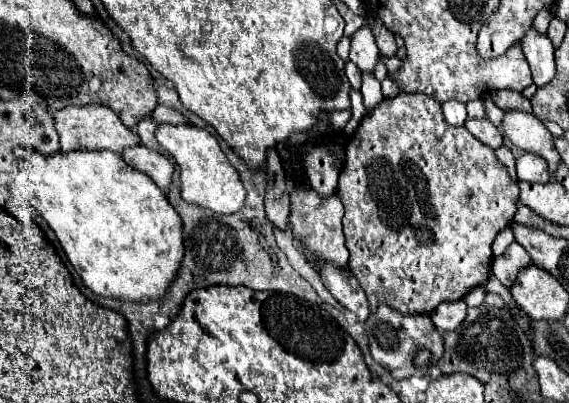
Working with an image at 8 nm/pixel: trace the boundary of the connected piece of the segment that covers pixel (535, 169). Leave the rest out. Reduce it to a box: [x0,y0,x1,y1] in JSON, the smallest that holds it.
[517,153,551,183]

